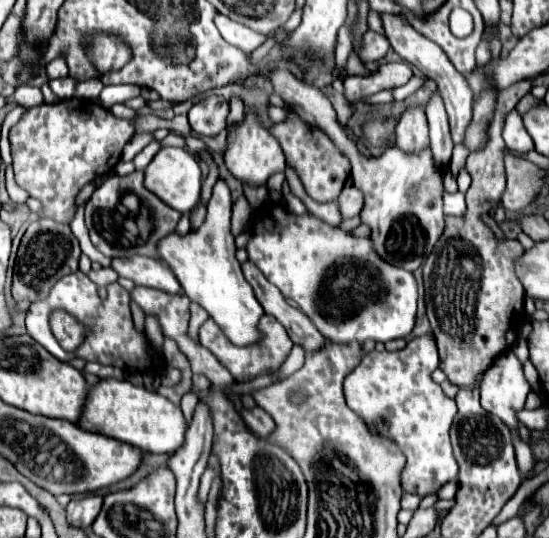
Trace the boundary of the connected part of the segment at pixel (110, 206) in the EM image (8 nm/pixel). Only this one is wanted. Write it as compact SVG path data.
M132 172L128 176L106 178L90 196L84 206L84 220L90 232L90 240L108 258L118 256L156 256L156 244L160 238L174 232L180 212L164 204L156 194L144 188L144 174Z

